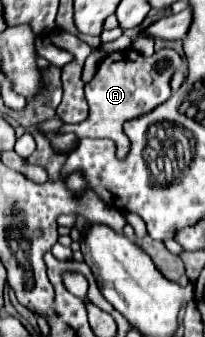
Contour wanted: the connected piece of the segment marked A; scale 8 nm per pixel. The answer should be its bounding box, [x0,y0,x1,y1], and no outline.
[59,48,184,160]

